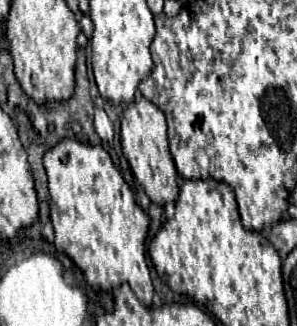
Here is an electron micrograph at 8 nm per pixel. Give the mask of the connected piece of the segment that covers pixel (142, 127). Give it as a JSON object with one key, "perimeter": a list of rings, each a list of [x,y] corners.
{"perimeter":[[[140,93],[136,95],[136,101],[128,105],[122,117],[122,151],[134,171],[136,181],[144,187],[146,195],[156,205],[176,203],[178,199],[178,173],[174,159],[168,149],[168,133],[166,133],[166,119],[164,113],[148,99],[144,99]]]}

